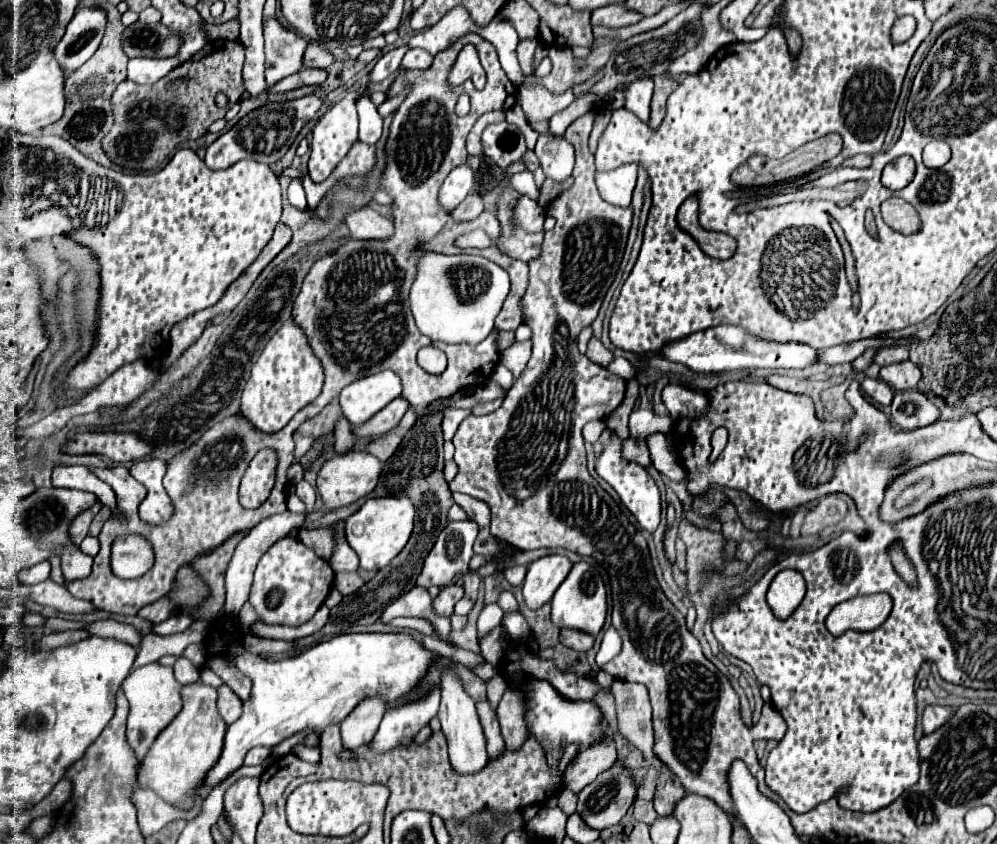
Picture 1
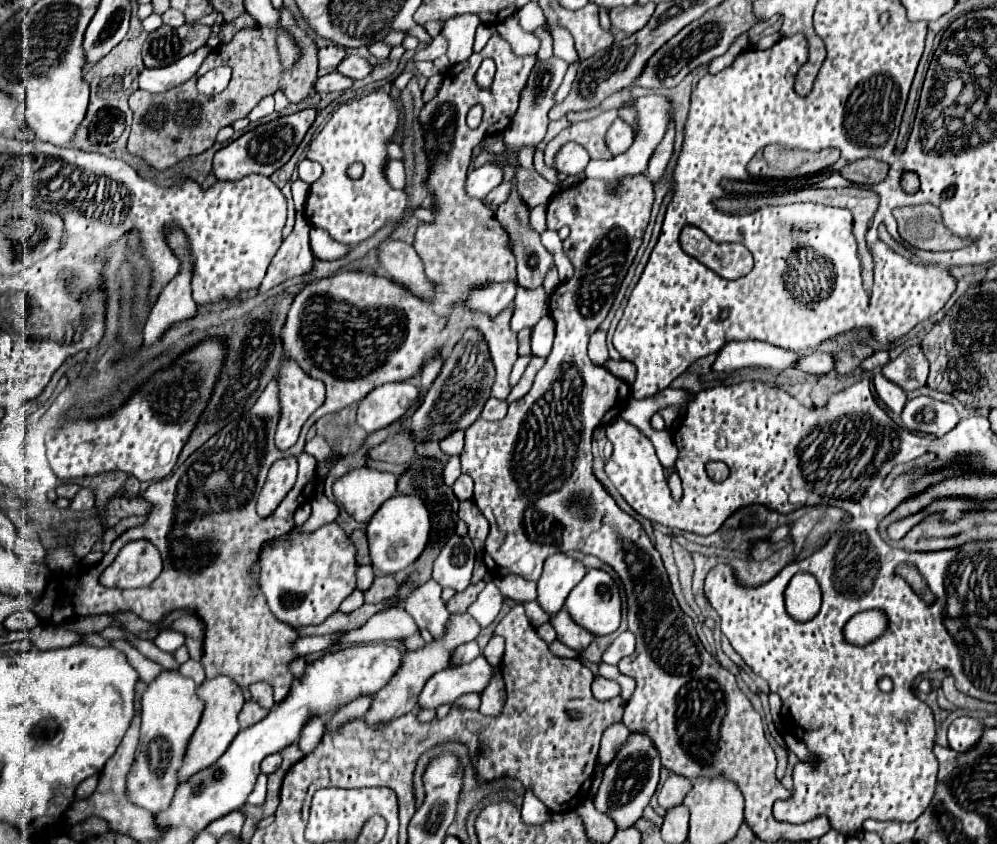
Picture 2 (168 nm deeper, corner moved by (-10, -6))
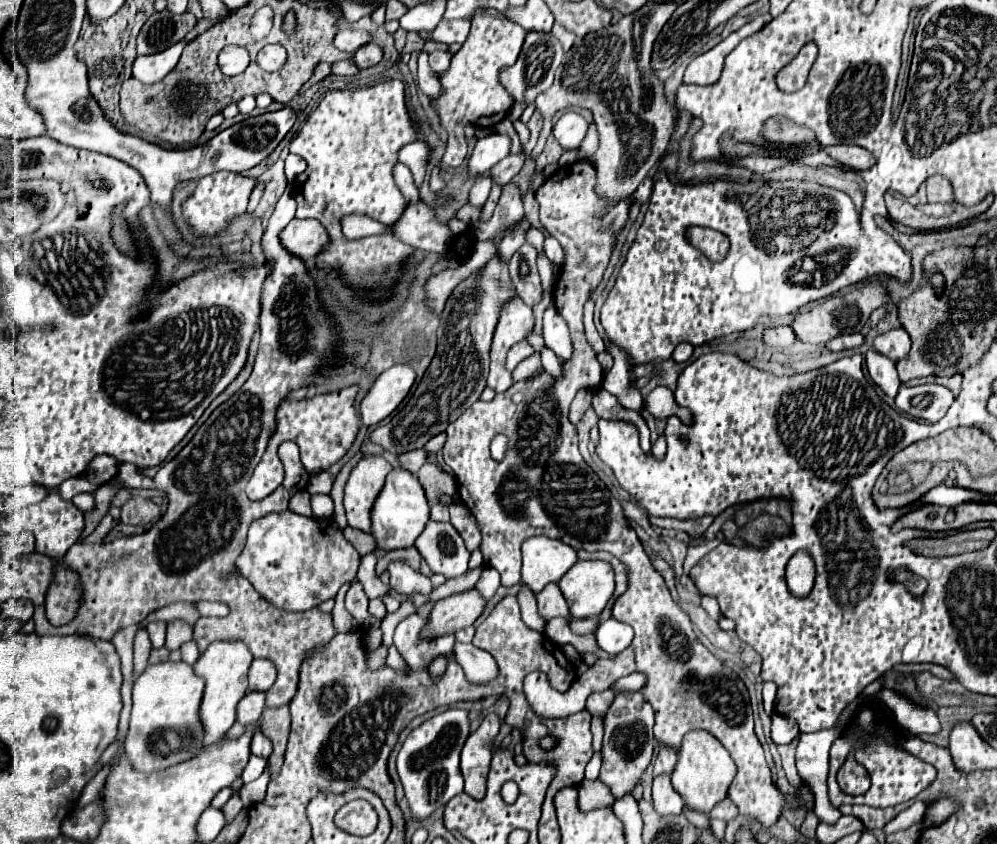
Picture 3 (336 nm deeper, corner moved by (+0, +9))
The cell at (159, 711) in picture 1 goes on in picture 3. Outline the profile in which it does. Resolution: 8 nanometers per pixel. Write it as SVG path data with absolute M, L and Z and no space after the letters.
M184 661L148 665L132 687L132 715L124 749L138 771L152 773L178 765L196 757L204 745L204 727L200 721L200 703L204 695L204 679L196 677Z

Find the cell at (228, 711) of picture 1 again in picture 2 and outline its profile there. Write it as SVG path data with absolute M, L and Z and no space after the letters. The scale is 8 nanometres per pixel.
M246 700L244 706L242 706L242 710L240 710L240 714L238 714L238 720L240 720L240 726L246 728L246 726L256 724L256 722L262 720L264 716L266 716L266 710L264 710L264 708L260 708L260 706L258 706L256 702L252 702L252 700Z

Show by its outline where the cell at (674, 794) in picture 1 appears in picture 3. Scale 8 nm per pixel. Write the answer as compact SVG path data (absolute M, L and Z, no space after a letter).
M662 745L662 747L660 747L660 753L658 753L658 757L656 757L656 763L654 763L654 775L672 773L676 761L678 761L676 749L670 749L670 747Z

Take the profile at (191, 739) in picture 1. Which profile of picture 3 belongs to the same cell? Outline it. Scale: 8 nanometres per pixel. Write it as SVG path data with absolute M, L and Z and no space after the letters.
M216 641L216 643L208 645L208 649L194 663L194 673L206 679L200 717L204 721L206 733L208 733L208 737L204 739L204 741L208 741L208 745L218 743L226 735L226 731L232 727L232 723L236 721L236 705L246 695L248 669L250 669L252 659L254 657L252 657L248 645L242 641Z

